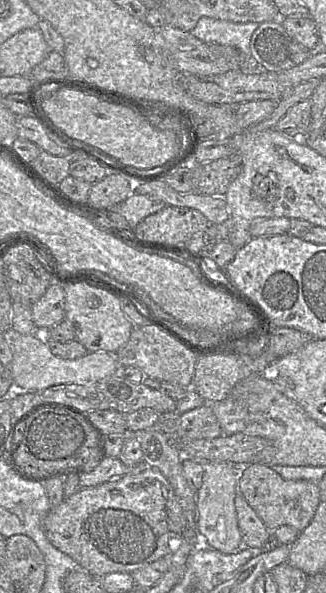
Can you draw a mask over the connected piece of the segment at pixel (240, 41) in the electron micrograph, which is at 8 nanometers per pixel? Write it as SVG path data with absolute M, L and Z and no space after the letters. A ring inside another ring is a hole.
M202 17L191 34L206 44L219 44L238 49L250 55L250 41L259 24L233 23L224 20Z

